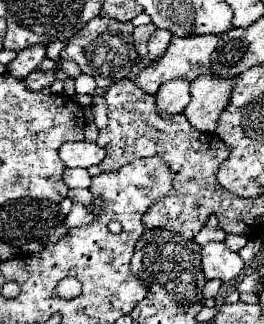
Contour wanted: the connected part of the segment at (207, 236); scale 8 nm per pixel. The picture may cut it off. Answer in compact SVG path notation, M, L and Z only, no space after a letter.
M209 218L209 222L205 224L205 228L199 232L199 234L195 234L195 242L199 244L199 246L205 246L207 242L223 242L225 240L225 232L223 230L219 230L219 224L217 224L217 218Z

